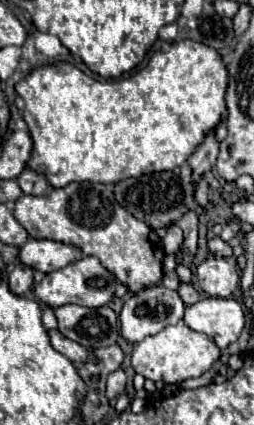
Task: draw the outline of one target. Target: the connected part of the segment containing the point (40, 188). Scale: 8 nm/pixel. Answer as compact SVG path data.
M24 169L18 177L16 177L16 183L20 185L20 189L26 193L26 195L42 195L46 189L48 189L48 183L42 175L30 171L30 169Z

